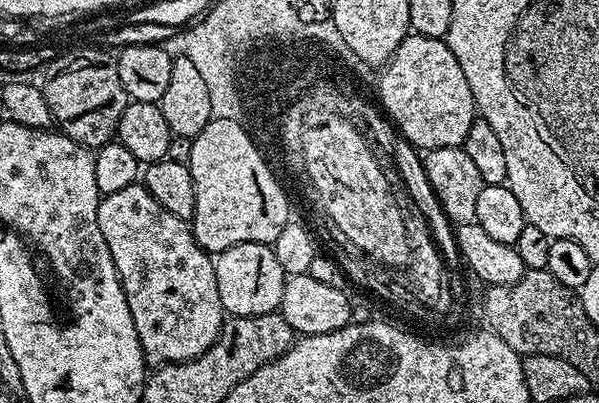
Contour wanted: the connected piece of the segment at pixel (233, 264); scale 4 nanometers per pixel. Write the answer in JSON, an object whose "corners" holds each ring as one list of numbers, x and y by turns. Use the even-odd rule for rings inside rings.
{"corners":[[242,243,218,252,214,256,215,272,217,273,217,293,221,293,221,305,228,316,236,315,270,315,278,312,283,286,288,276,284,275,274,250,265,243]]}

